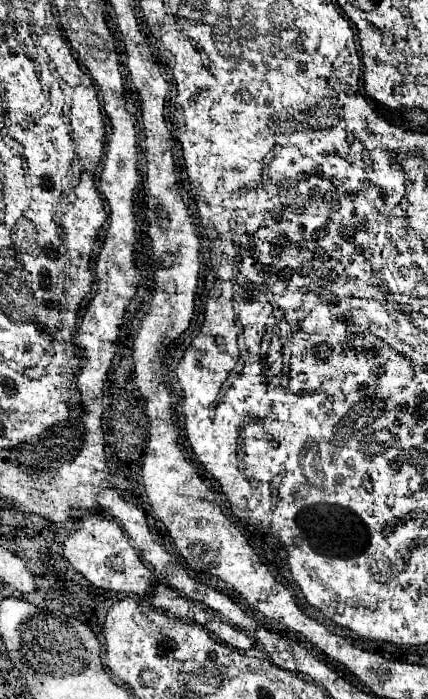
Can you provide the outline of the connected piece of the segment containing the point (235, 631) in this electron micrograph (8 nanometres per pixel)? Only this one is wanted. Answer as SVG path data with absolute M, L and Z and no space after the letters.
M208 616L208 626L210 630L218 630L218 636L224 638L230 646L234 648L240 648L240 650L248 650L252 648L252 640L248 638L248 634L240 628L234 628L234 626L228 626L226 622L218 622L218 618L214 618L214 624L212 624L212 618Z

